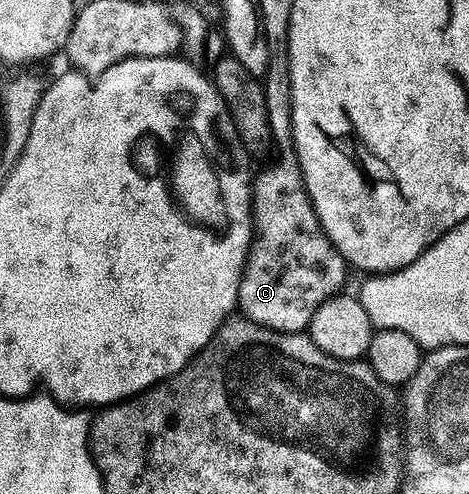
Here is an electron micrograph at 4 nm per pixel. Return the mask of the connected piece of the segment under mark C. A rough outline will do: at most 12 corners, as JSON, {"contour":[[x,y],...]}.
{"contour":[[299,163],[253,178],[243,318],[307,332],[346,264]]}

